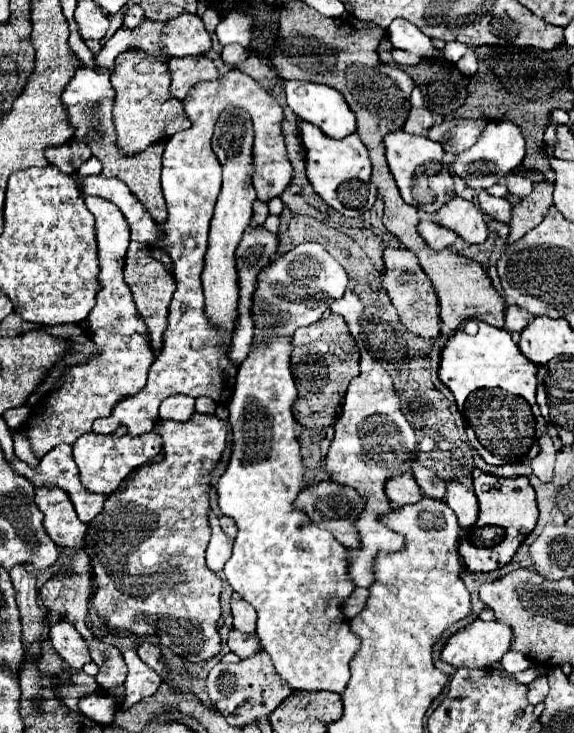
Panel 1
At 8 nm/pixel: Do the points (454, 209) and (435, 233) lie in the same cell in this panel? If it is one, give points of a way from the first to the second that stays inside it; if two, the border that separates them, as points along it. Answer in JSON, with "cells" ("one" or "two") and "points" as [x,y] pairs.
{"cells":"two","points":[[429,215],[435,222],[441,223],[441,226],[446,226],[449,227],[449,230],[454,230],[458,234],[458,236]]}

